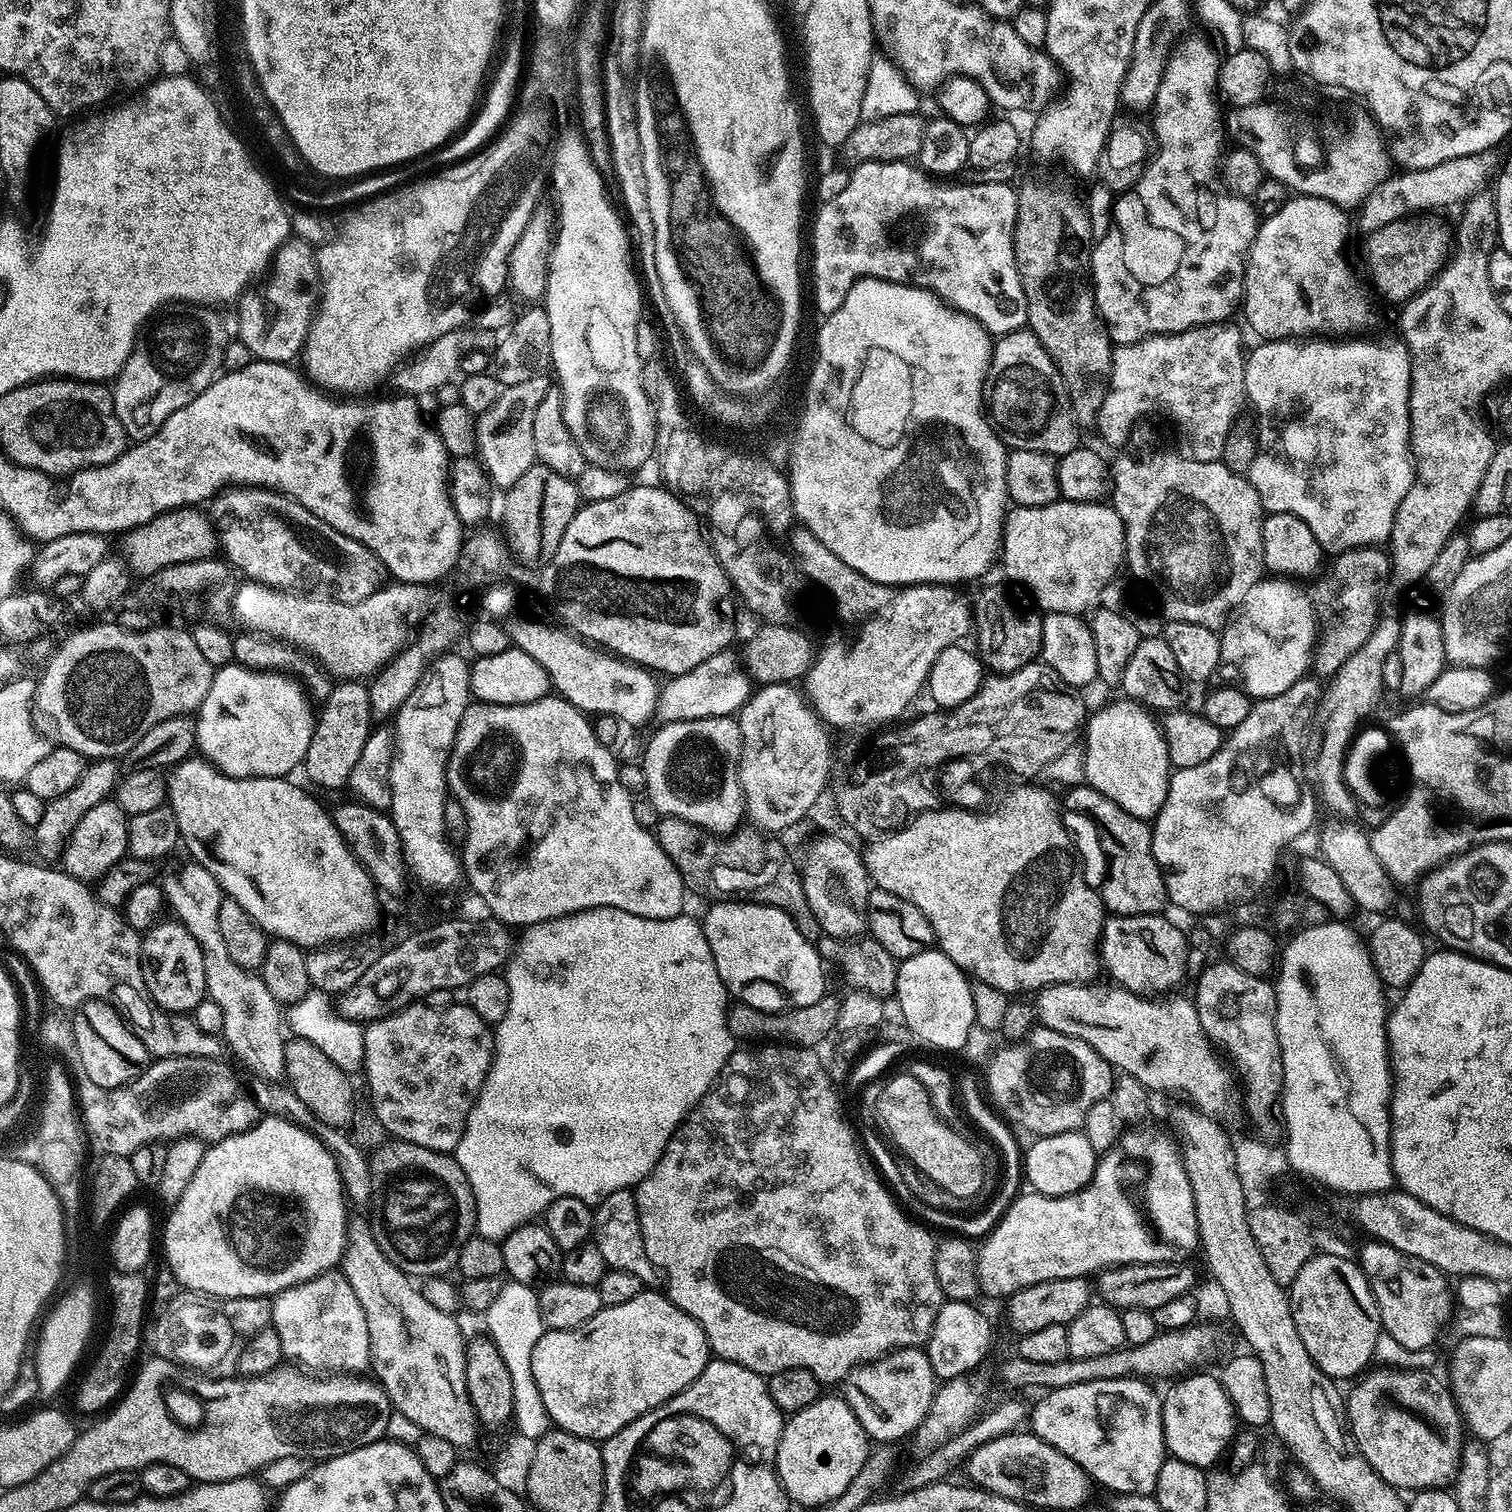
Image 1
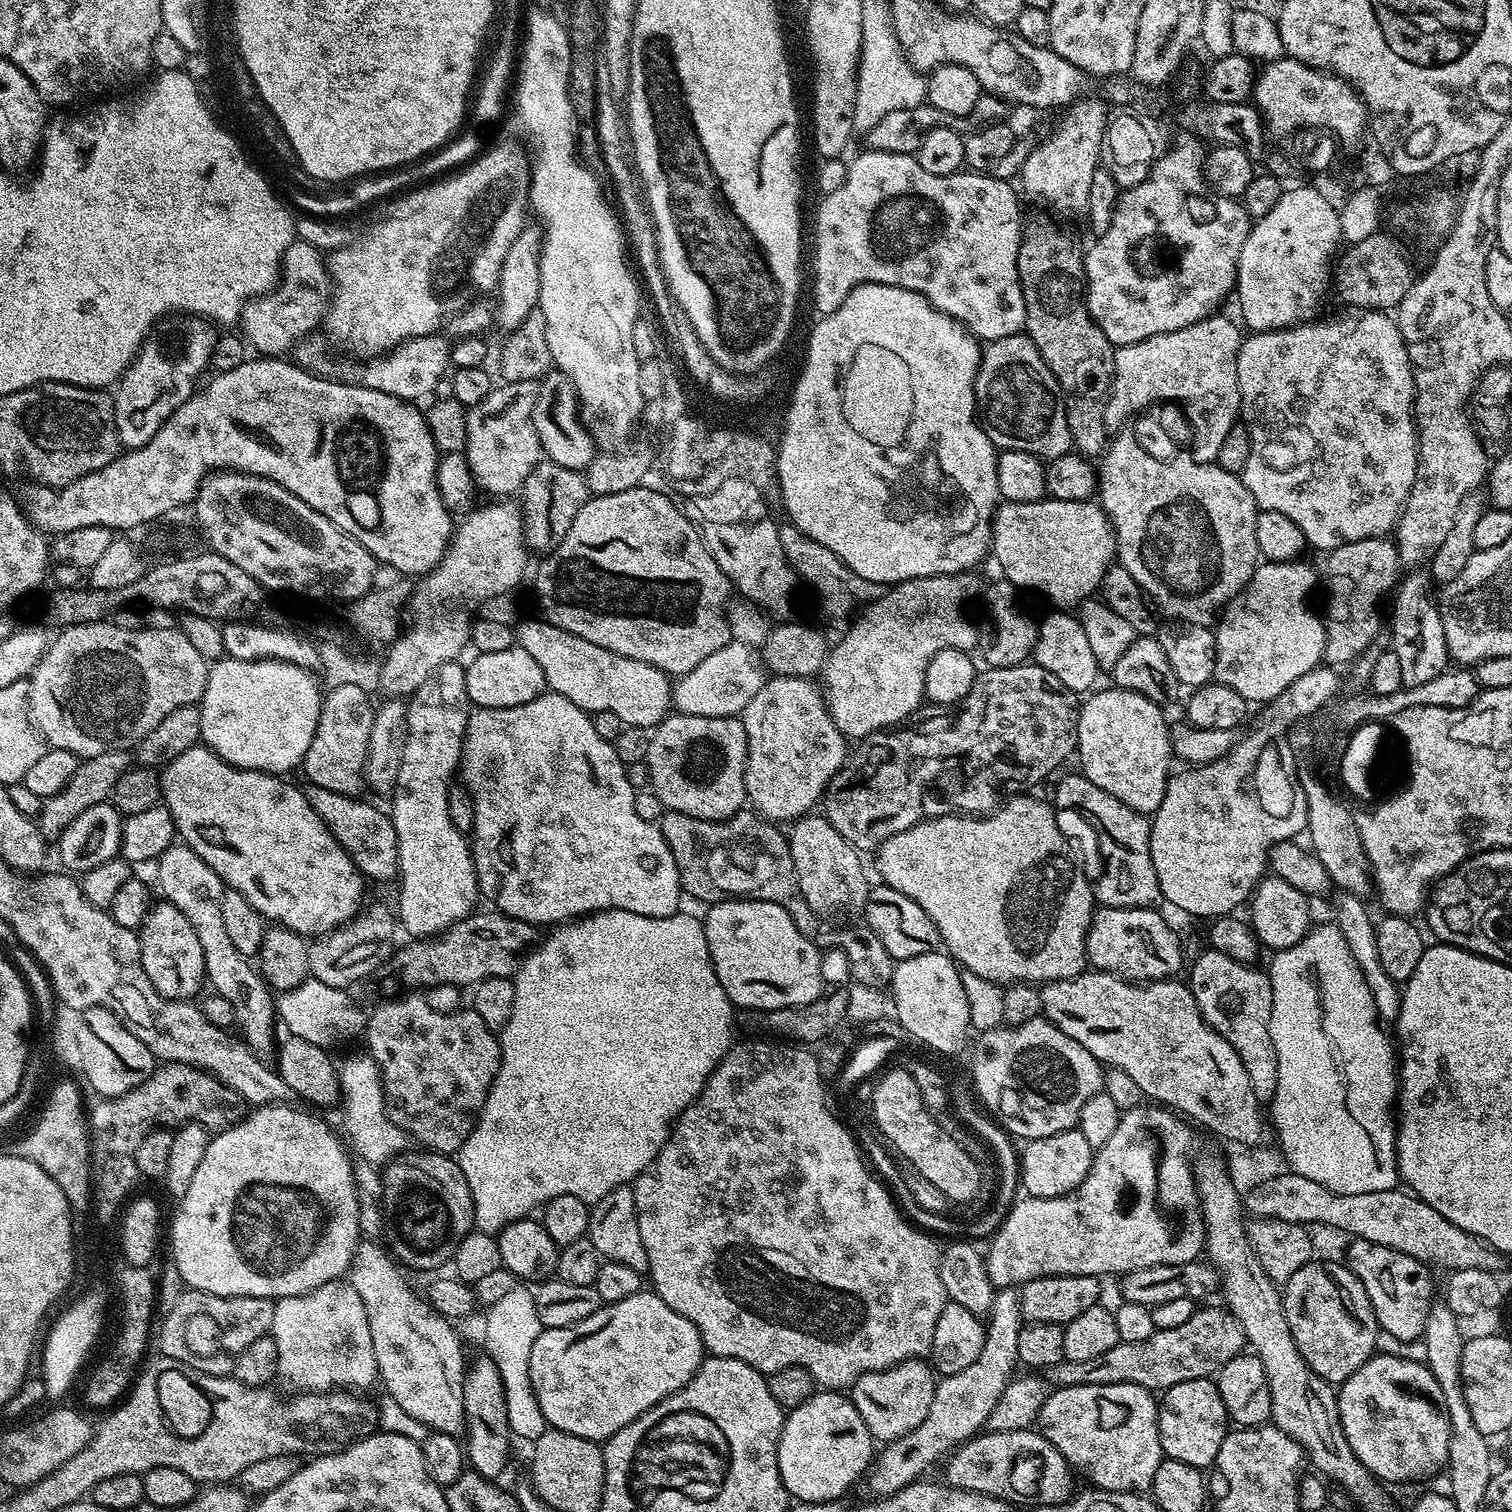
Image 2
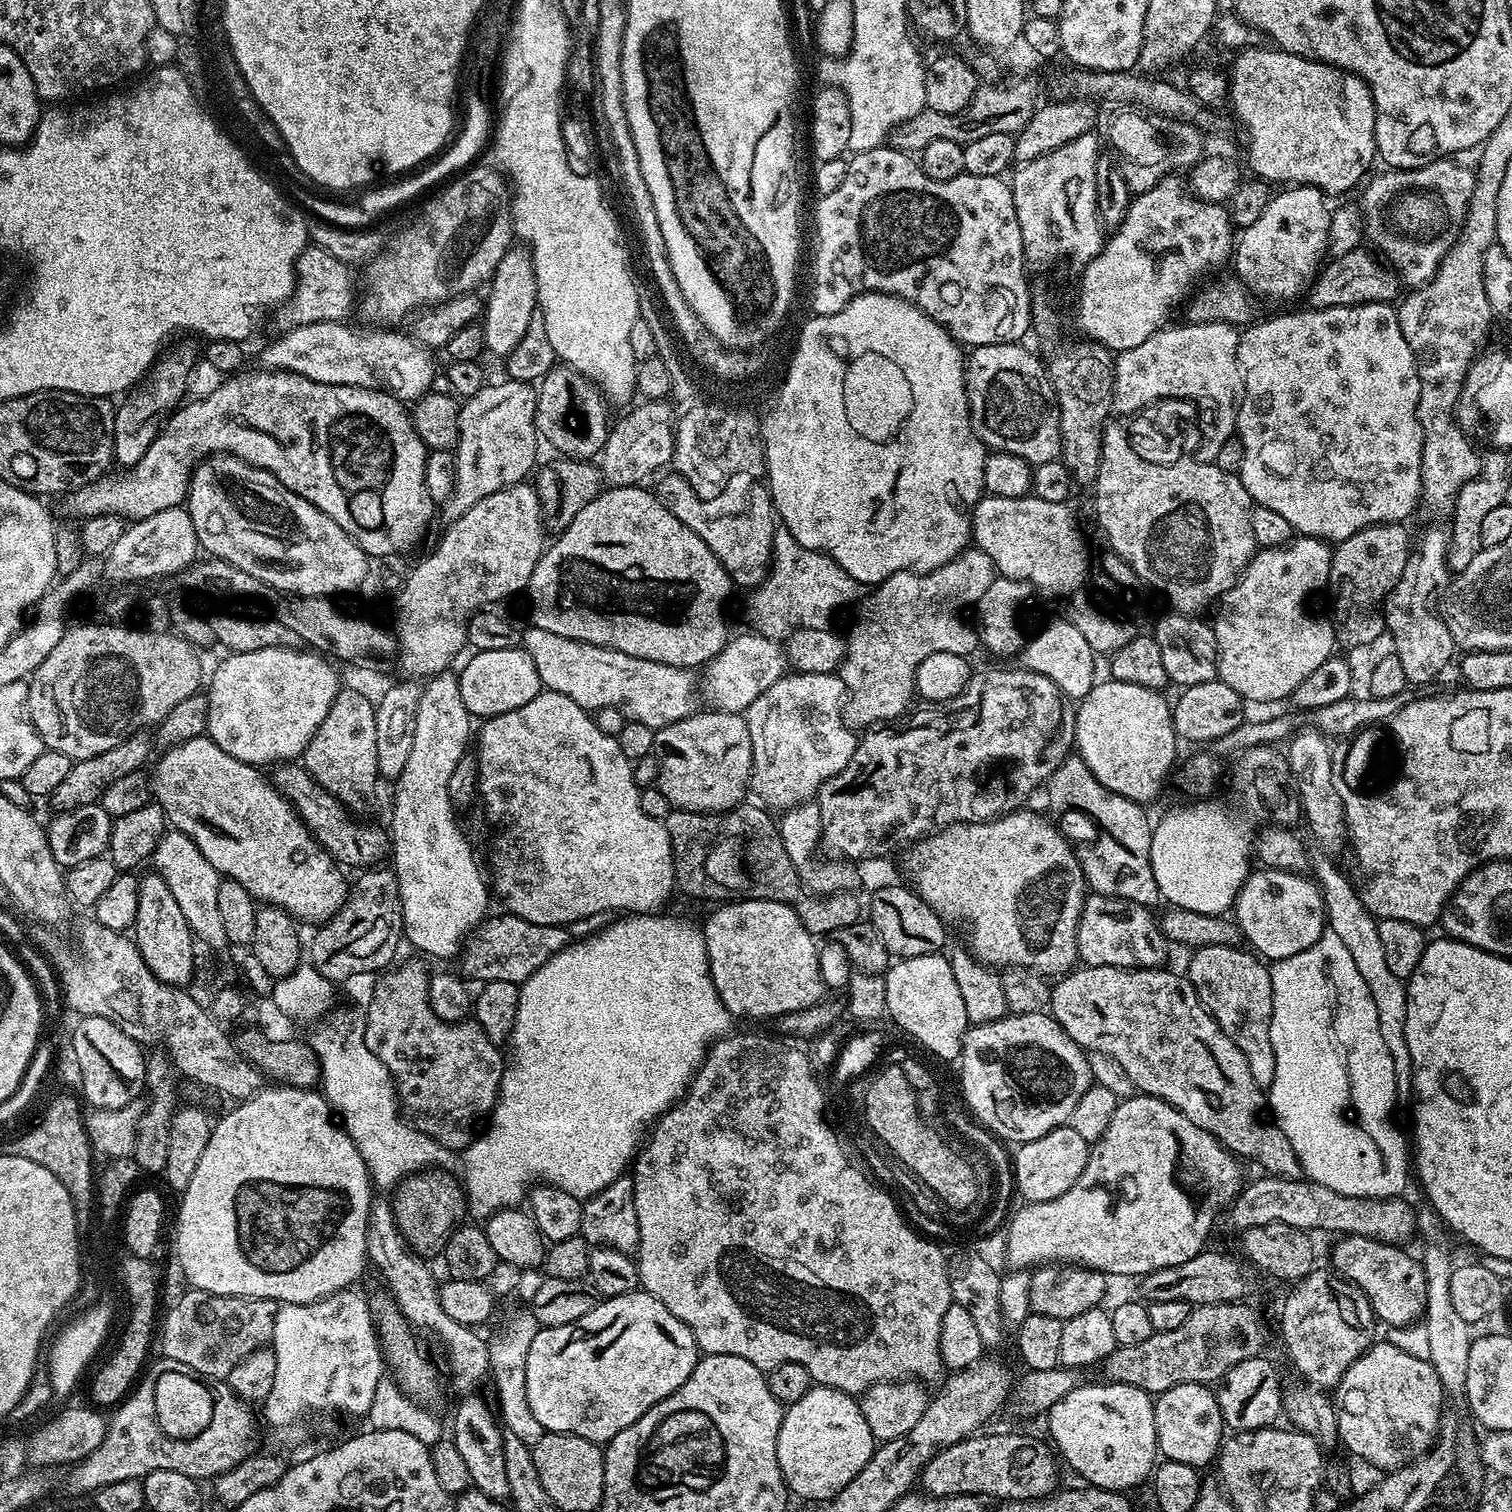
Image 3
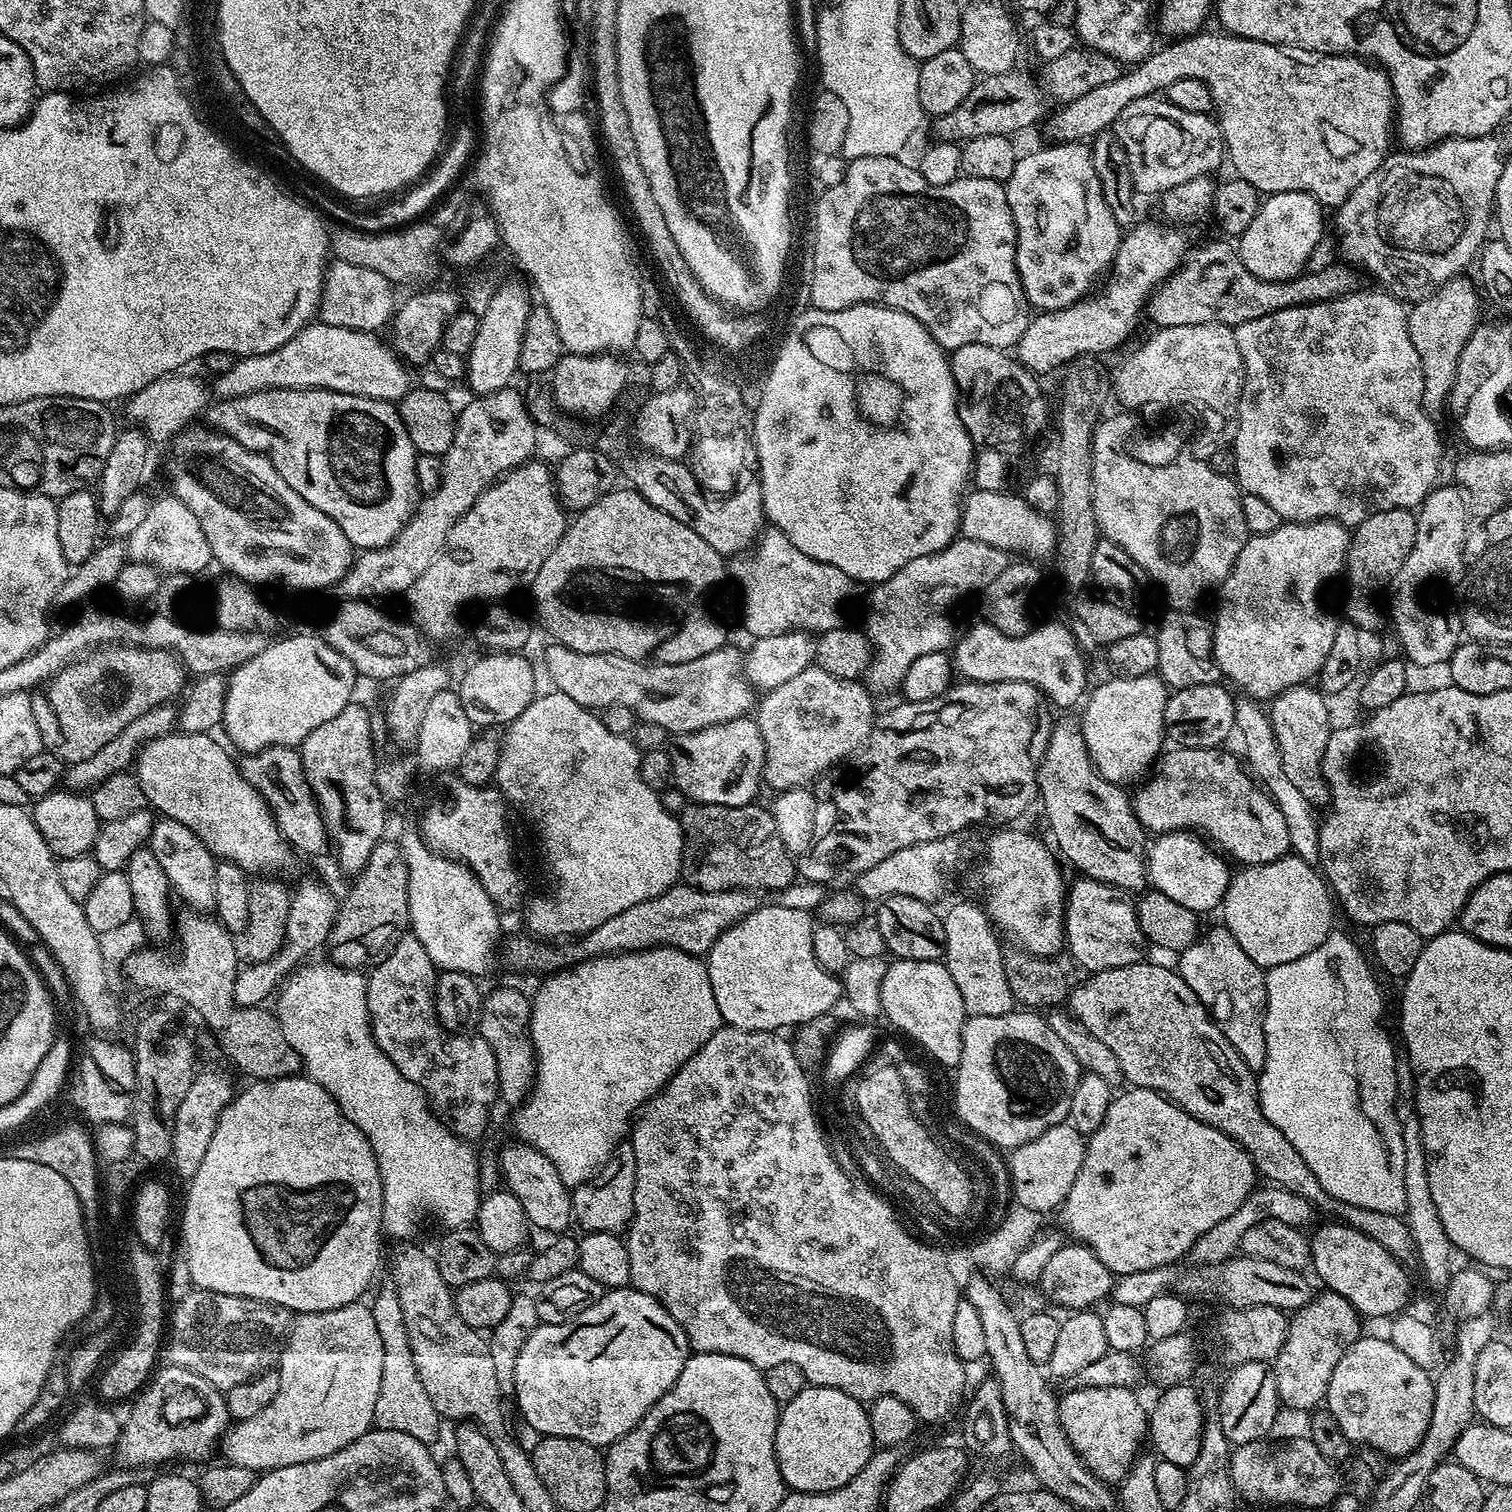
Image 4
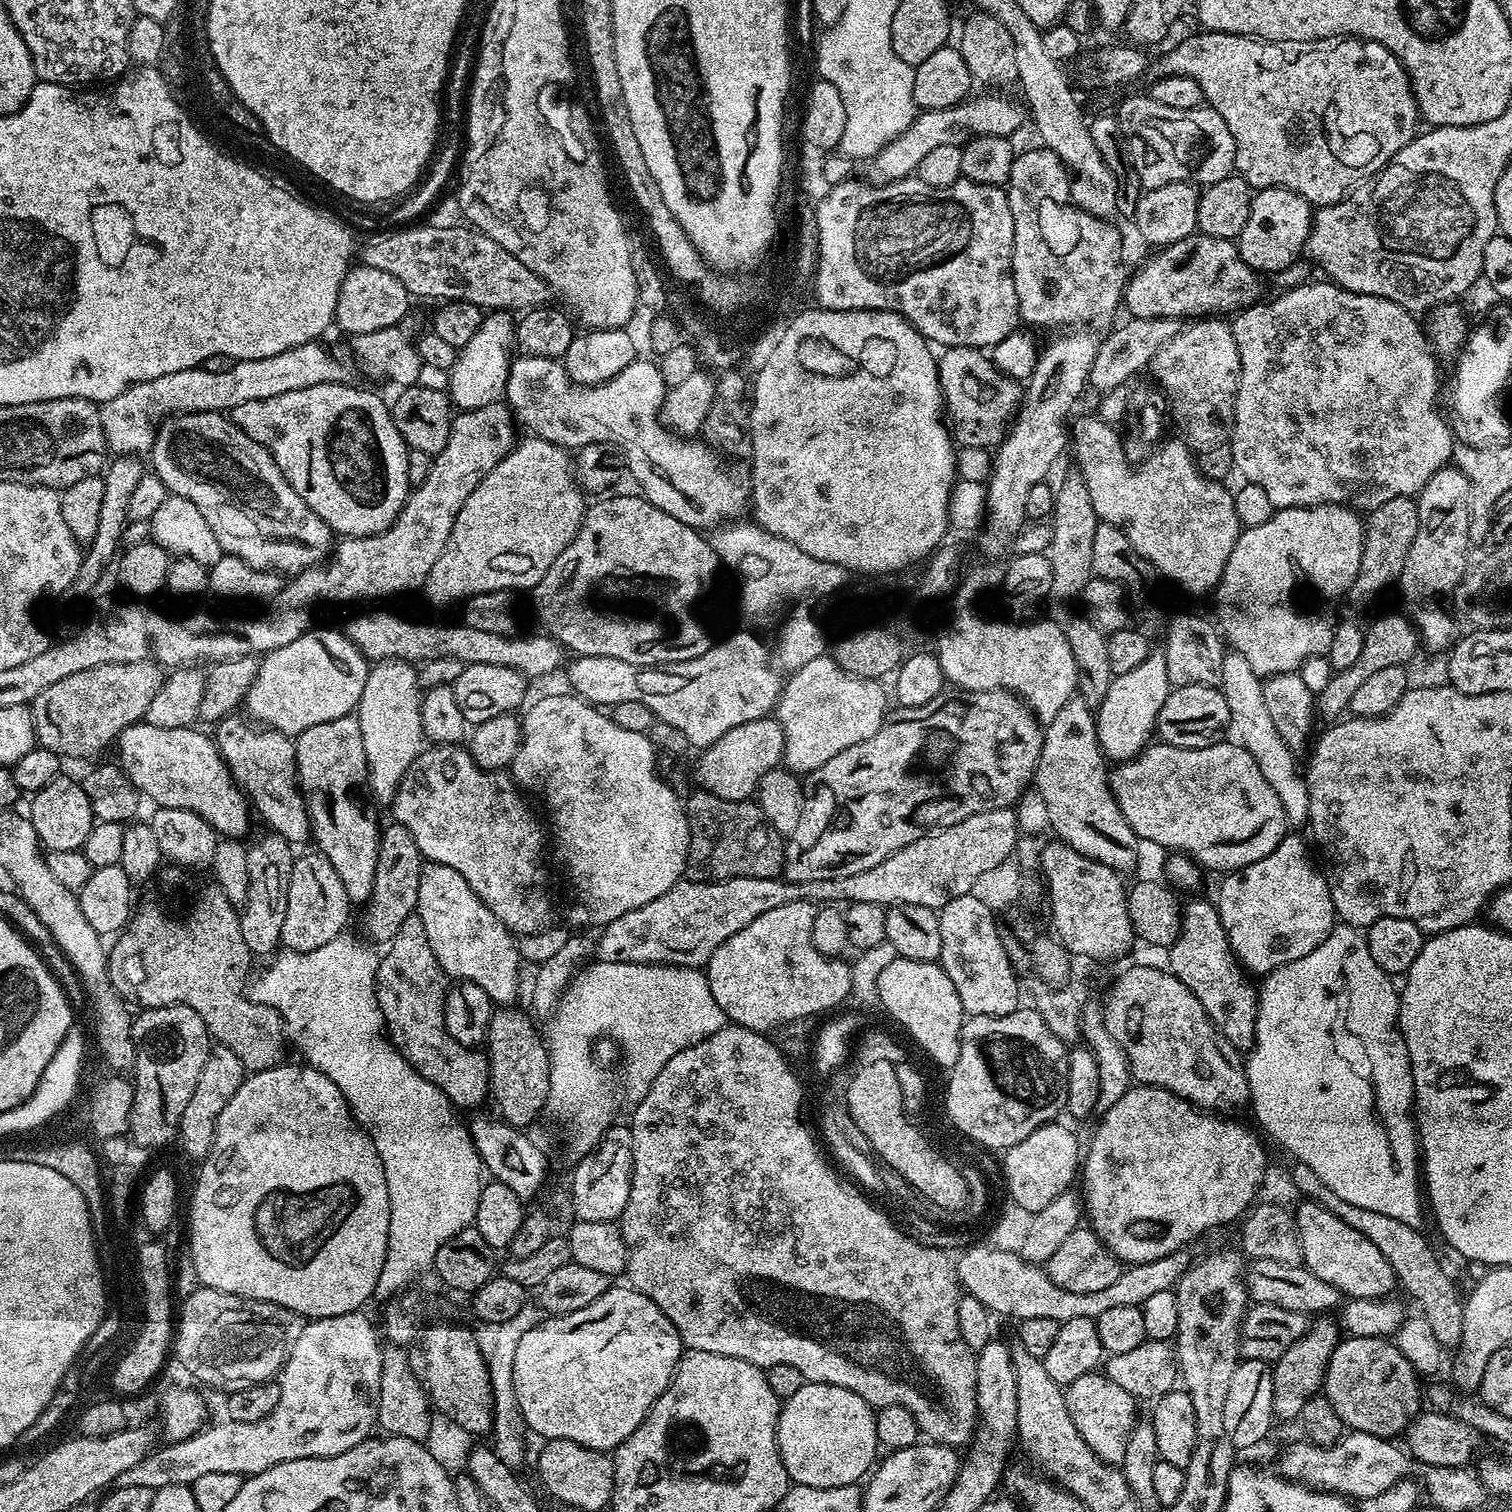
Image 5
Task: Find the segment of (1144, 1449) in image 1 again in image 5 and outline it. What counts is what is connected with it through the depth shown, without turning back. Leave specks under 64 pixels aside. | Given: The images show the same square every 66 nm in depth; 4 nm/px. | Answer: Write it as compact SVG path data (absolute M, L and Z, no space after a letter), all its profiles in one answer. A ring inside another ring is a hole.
M1099 1371L1086 1374L1067 1385L1064 1397L1070 1418L1074 1426L1078 1426L1078 1434L1086 1438L1086 1446L1090 1446L1090 1450L1094 1450L1094 1454L1098 1454L1098 1458L1106 1463L1120 1465L1122 1454L1126 1454L1126 1438L1130 1438L1130 1430L1138 1419L1138 1404L1134 1397Z

